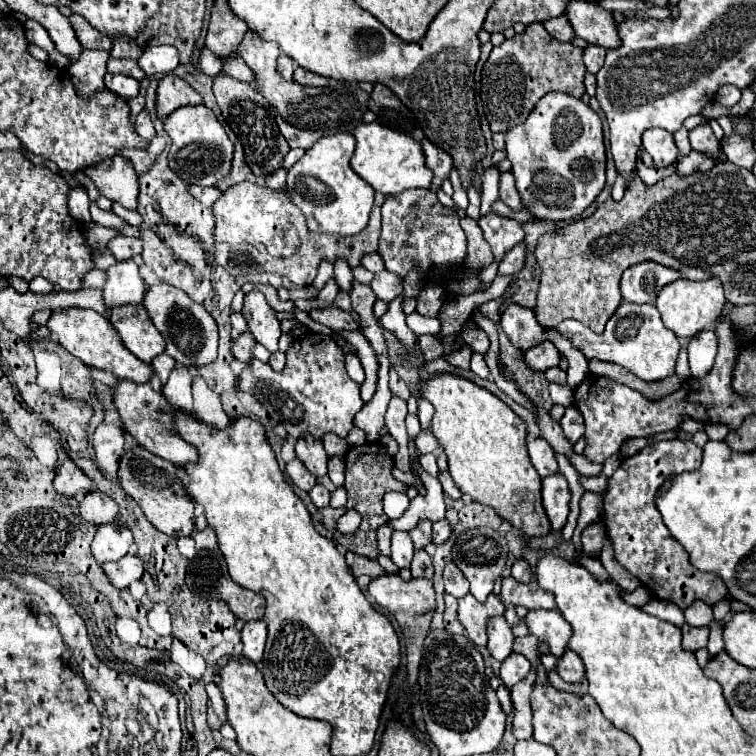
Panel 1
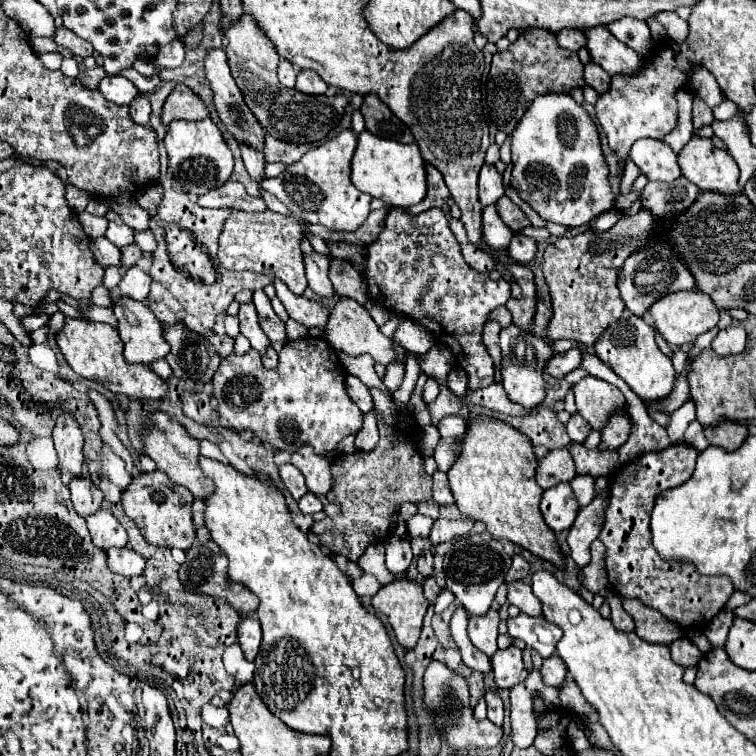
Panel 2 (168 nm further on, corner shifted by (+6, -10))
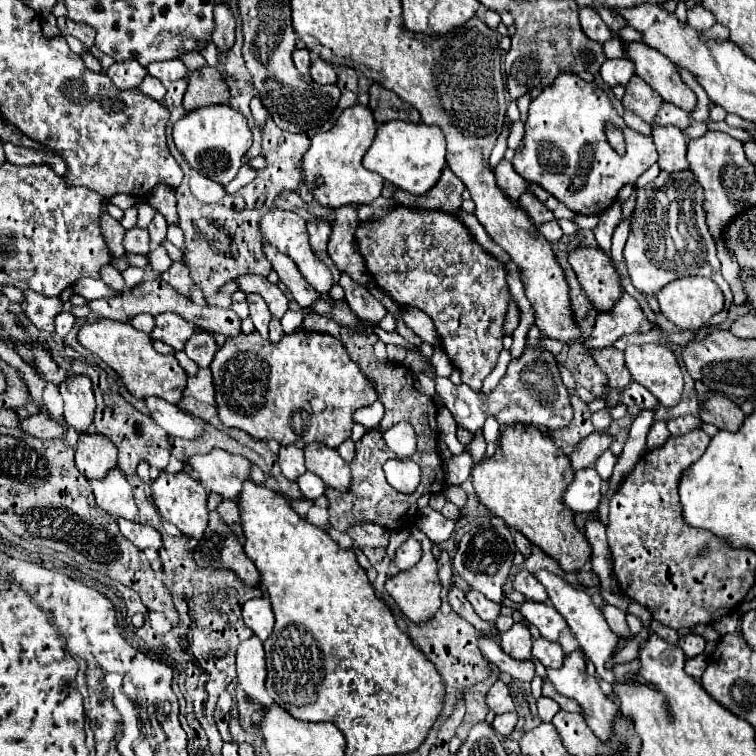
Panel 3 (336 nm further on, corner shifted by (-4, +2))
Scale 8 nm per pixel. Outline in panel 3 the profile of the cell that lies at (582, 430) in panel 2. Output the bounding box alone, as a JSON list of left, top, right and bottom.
[592,410,612,432]

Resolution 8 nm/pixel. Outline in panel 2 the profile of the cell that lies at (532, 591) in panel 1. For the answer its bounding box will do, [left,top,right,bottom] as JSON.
[508,582,542,616]

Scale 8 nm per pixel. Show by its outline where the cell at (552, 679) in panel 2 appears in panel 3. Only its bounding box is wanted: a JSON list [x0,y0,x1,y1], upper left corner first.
[532,638,564,668]

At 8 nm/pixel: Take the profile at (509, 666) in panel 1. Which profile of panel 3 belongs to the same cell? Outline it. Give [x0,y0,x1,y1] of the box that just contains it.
[500,624,532,660]

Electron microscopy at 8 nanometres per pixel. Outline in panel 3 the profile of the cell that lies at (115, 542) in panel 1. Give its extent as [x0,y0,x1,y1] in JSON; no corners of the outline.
[90,466,138,520]

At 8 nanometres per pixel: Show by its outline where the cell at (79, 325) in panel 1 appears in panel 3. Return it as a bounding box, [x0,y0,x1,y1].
[78,320,186,404]

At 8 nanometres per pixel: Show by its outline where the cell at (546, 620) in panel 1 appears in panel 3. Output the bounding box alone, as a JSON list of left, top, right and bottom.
[520,600,566,642]

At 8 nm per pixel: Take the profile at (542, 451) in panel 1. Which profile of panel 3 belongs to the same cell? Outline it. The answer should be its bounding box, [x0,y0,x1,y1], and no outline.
[570,432,612,470]

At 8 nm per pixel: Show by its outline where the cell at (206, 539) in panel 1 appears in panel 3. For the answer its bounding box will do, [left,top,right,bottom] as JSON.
[216,500,242,540]

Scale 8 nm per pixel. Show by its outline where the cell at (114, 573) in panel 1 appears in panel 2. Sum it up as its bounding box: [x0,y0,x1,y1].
[108,548,144,578]

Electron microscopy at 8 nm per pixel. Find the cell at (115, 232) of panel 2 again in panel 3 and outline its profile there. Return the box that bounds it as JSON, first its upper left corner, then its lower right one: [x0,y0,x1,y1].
[138,202,156,228]

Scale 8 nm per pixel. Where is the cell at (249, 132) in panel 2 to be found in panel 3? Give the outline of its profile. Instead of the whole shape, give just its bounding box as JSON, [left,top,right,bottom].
[214,2,236,54]

